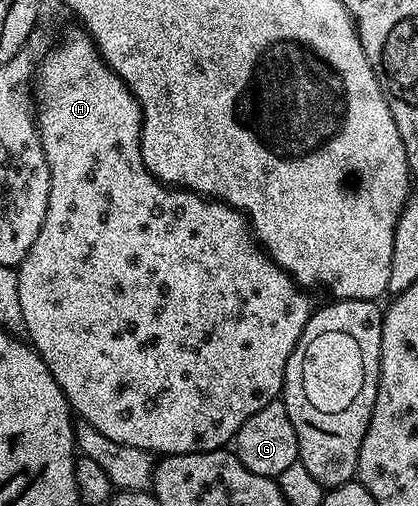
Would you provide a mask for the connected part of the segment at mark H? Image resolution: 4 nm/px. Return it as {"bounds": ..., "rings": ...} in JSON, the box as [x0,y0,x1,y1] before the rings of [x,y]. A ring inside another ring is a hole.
{"bounds":[18,28,314,455],"rings":[[[75,28],[65,31],[64,38],[61,39],[57,49],[56,46],[49,48],[34,74],[34,116],[36,130],[40,132],[42,151],[46,155],[46,163],[50,167],[50,199],[46,207],[46,219],[42,223],[42,231],[38,231],[38,239],[34,239],[34,247],[30,247],[26,259],[22,259],[22,263],[18,266],[18,303],[22,303],[23,332],[32,348],[36,350],[37,355],[46,363],[50,375],[54,375],[54,379],[64,393],[64,398],[67,399],[73,414],[83,424],[102,431],[102,435],[106,435],[106,439],[114,439],[114,443],[126,443],[130,447],[147,449],[153,455],[205,453],[211,449],[223,449],[235,438],[242,423],[246,423],[246,419],[250,419],[250,415],[254,415],[254,411],[262,411],[262,407],[266,407],[266,403],[275,401],[281,396],[284,376],[286,375],[286,363],[290,359],[306,323],[312,318],[314,304],[312,305],[311,299],[308,298],[311,296],[292,280],[292,276],[285,269],[277,267],[267,252],[261,248],[253,234],[252,226],[249,225],[248,219],[243,213],[239,213],[237,209],[231,209],[222,201],[203,197],[201,193],[192,193],[188,189],[177,189],[171,185],[166,185],[154,175],[150,175],[146,163],[140,161],[140,104],[138,99],[130,91],[128,84],[102,59],[102,55],[92,42],[92,36],[84,32],[83,28]]]}

